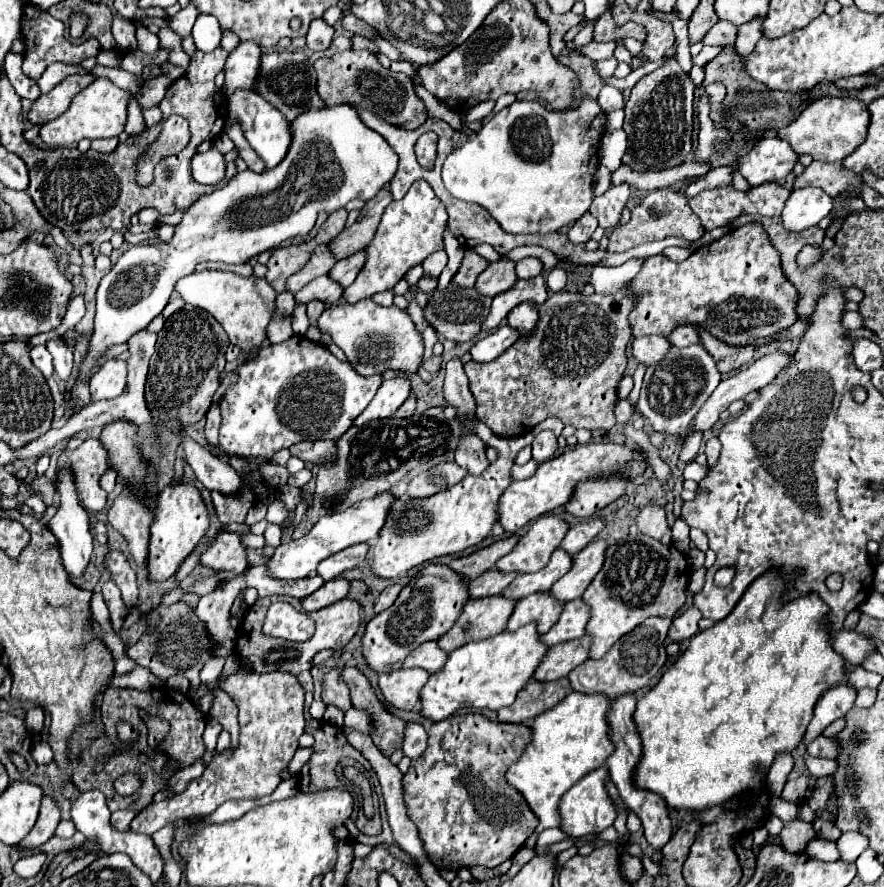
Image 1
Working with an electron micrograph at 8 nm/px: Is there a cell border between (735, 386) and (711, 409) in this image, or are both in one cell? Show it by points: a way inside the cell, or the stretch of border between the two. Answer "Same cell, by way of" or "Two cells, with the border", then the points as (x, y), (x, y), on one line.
Same cell, by way of (724, 398)

